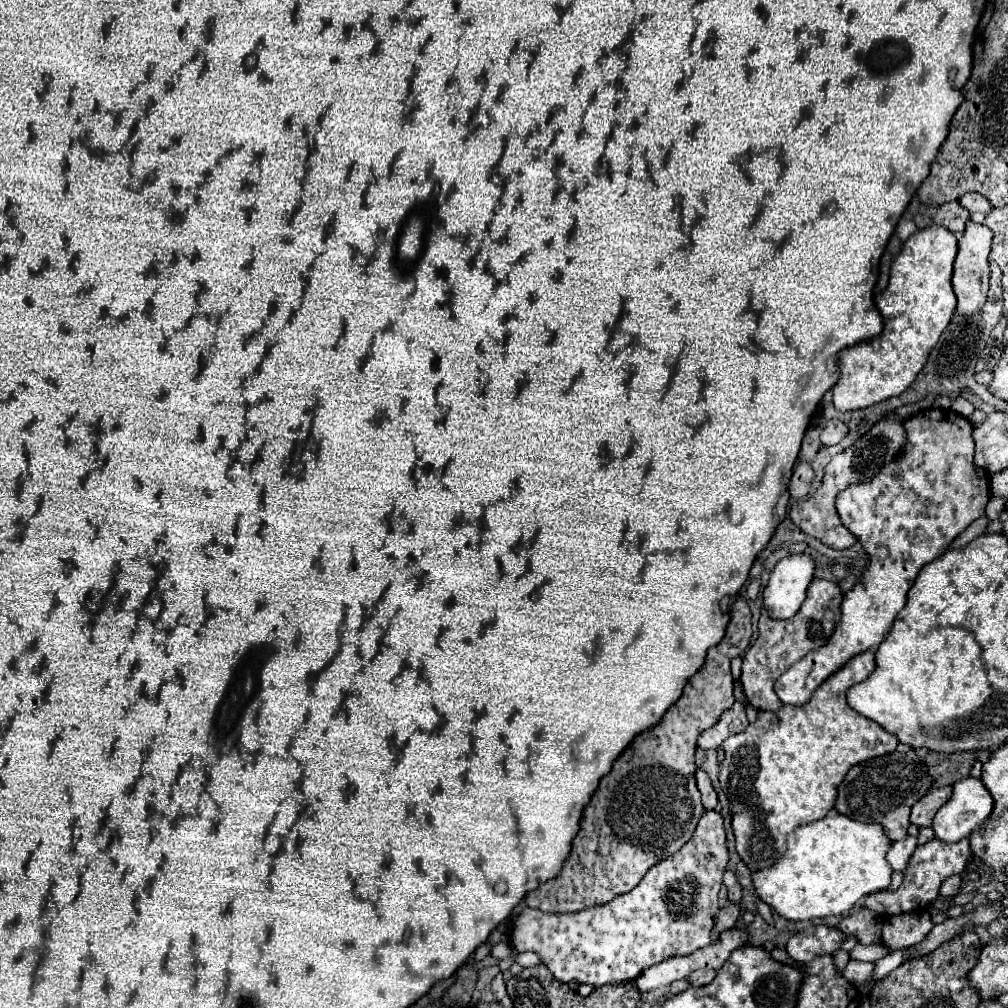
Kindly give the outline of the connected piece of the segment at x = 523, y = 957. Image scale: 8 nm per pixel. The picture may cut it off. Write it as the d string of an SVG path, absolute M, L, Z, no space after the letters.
M522 952L522 954L518 954L518 956L516 956L516 962L518 962L518 964L522 964L524 968L534 968L534 966L542 964L540 956L538 956L538 954L534 954L534 952Z

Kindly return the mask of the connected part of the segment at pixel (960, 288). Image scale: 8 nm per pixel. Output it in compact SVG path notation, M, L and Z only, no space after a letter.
M974 222L966 224L964 236L958 242L958 256L954 260L954 276L952 276L954 294L958 298L956 314L960 314L960 316L972 316L972 314L980 312L984 302L988 300L988 280L990 280L988 254L990 254L990 244L992 244L990 228L974 224Z

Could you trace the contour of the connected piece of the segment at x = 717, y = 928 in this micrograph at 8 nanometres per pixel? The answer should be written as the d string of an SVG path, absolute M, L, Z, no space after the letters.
M740 904L724 906L724 908L718 912L718 918L716 918L716 924L714 924L714 932L722 932L722 930L732 928L738 918L740 918Z

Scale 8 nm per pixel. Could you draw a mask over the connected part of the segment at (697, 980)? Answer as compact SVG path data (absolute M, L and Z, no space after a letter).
M698 970L698 972L692 972L688 978L692 982L692 986L704 986L704 984L710 984L714 978L716 978L716 970Z

